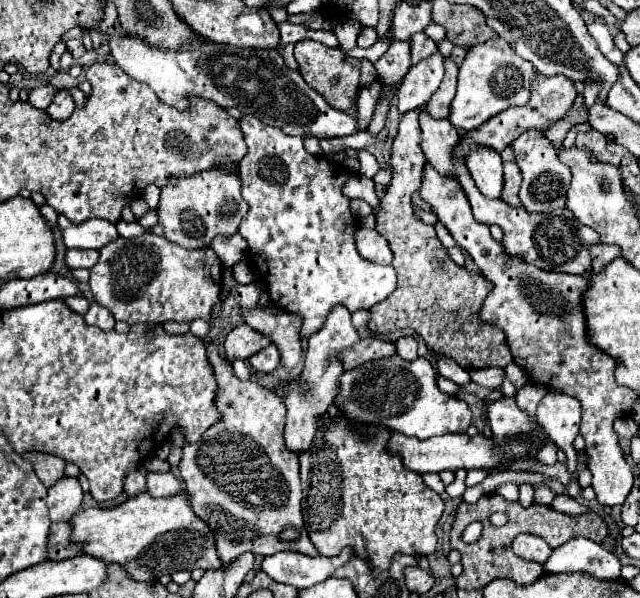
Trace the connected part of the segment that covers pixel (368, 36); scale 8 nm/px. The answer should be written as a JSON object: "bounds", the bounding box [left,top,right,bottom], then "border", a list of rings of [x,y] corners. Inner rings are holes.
{"bounds":[357,27,378,48],"border":[[[362,27],[357,38],[357,46],[361,48],[368,48],[372,46],[378,36],[373,27]]]}

